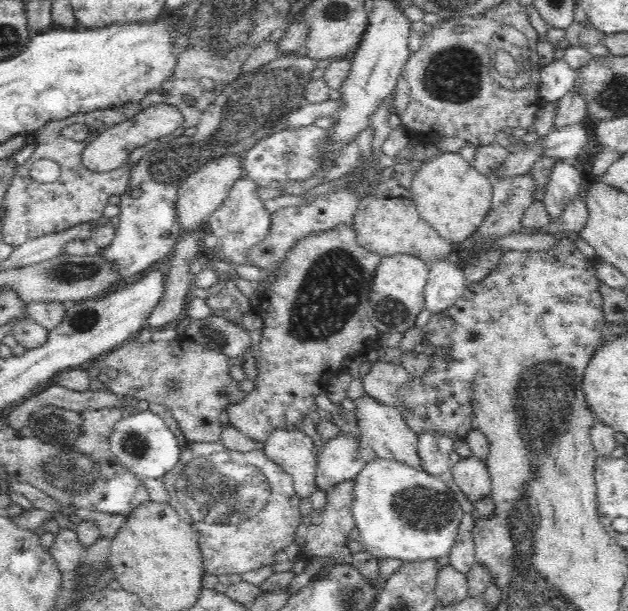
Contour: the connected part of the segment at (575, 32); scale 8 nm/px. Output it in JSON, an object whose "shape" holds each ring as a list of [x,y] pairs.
{"shape":[[[572,21],[566,28],[565,38],[569,40],[571,46],[580,46],[588,50],[593,60],[596,58],[607,60],[611,56],[610,51],[603,43],[606,34],[588,23]]]}

